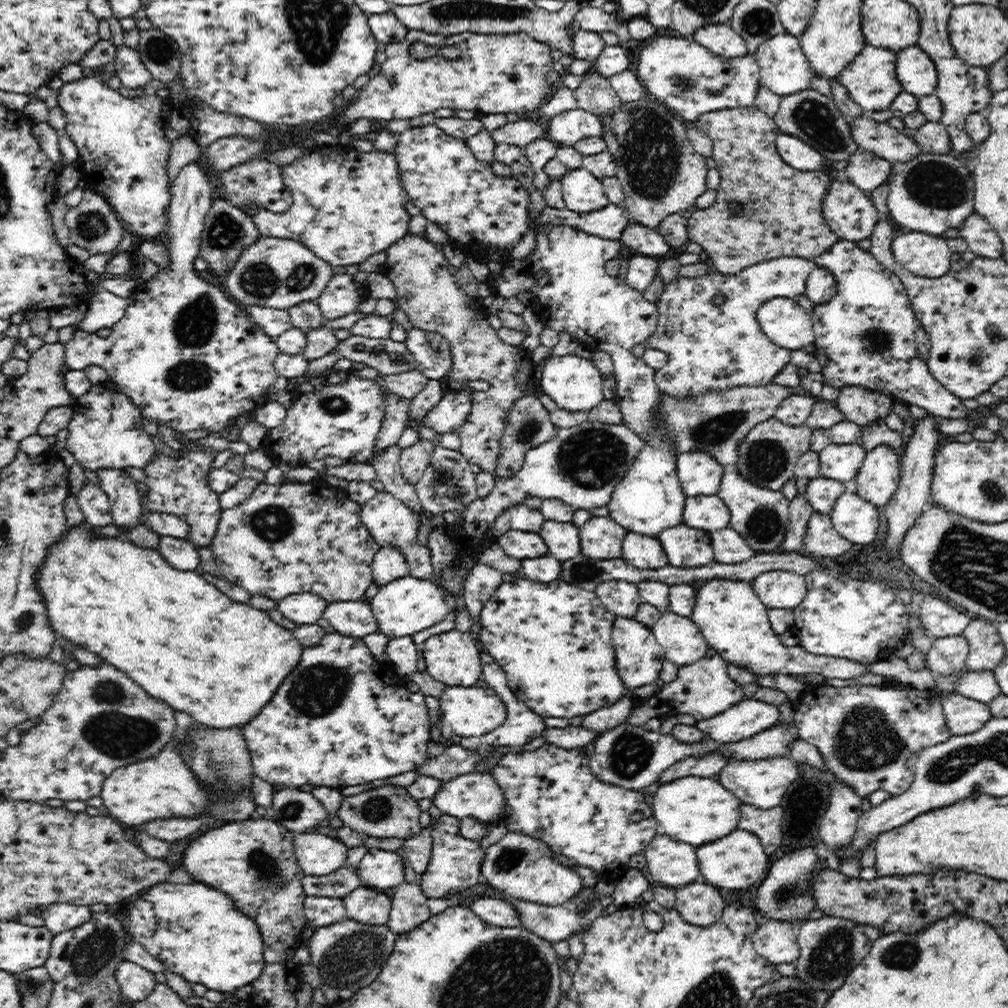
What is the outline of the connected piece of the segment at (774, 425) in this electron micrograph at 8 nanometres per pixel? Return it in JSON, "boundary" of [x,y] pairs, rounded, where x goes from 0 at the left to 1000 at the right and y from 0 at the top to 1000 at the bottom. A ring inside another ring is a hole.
{"boundary":[[[769,413],[751,421],[732,440],[731,468],[748,481],[767,487],[775,484],[789,473],[792,455],[805,444],[803,443],[806,426],[800,421],[789,424],[778,421]]]}

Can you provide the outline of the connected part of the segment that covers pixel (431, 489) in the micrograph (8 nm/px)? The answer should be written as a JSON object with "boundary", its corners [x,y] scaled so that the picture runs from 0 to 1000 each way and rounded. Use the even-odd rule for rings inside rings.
{"boundary":[[[434,442],[419,474],[411,481],[420,505],[438,511],[442,506],[459,506],[472,494],[471,471],[456,447]]]}

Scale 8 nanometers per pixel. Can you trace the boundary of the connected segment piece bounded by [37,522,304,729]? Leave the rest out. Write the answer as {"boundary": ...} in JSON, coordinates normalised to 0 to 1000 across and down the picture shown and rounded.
{"boundary":[[[83,521],[69,523],[69,526],[53,543],[49,544],[45,559],[37,573],[39,584],[44,592],[47,610],[51,622],[61,632],[71,637],[73,641],[83,642],[101,652],[101,656],[110,660],[112,663],[121,665],[127,669],[131,675],[151,690],[153,693],[162,695],[173,705],[183,706],[190,712],[191,716],[204,719],[213,723],[227,723],[230,721],[240,722],[252,712],[259,708],[260,700],[266,700],[278,679],[296,663],[300,655],[302,642],[292,632],[288,624],[284,624],[270,616],[266,608],[261,605],[249,602],[245,598],[231,596],[220,586],[216,585],[211,579],[193,566],[180,566],[169,562],[163,553],[157,549],[156,545],[146,545],[138,543],[129,537],[121,537],[116,533],[93,533],[89,529],[89,522]]]}

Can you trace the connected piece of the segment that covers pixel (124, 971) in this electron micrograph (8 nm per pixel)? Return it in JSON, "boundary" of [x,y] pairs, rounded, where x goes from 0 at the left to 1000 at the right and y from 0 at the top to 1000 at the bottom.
{"boundary":[[[121,952],[113,963],[113,968],[120,985],[130,994],[145,990],[156,977],[153,965],[131,953]]]}

